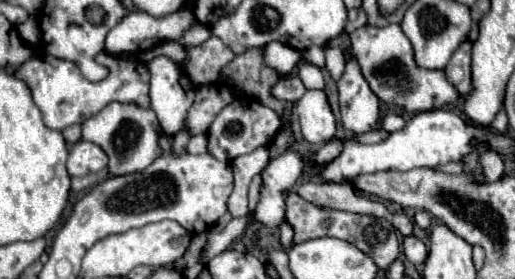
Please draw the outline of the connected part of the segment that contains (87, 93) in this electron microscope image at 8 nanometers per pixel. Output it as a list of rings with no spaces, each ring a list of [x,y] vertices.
[[[100,52],[98,64],[106,66],[110,70],[110,74],[102,82],[90,82],[80,74],[80,70],[74,62],[60,60],[60,58],[44,54],[44,56],[36,56],[28,62],[24,62],[16,70],[16,78],[26,82],[26,86],[30,88],[34,104],[42,112],[44,126],[58,130],[58,132],[64,130],[66,126],[82,124],[86,118],[94,116],[96,112],[100,112],[110,102],[136,102],[138,106],[144,106],[144,108],[150,106],[150,100],[148,100],[150,72],[148,72],[148,66],[144,62],[128,60],[128,58],[118,60],[112,54]]]

